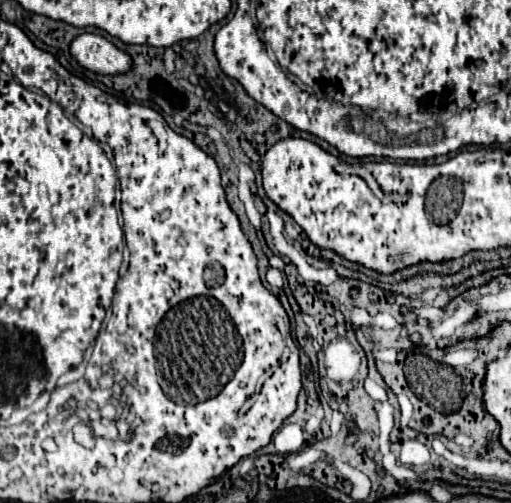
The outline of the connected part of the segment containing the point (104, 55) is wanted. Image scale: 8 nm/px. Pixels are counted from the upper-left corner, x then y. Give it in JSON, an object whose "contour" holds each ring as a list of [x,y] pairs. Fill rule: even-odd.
{"contour":[[[82,34],[70,44],[72,56],[96,74],[126,74],[132,70],[132,58],[98,34]]]}

